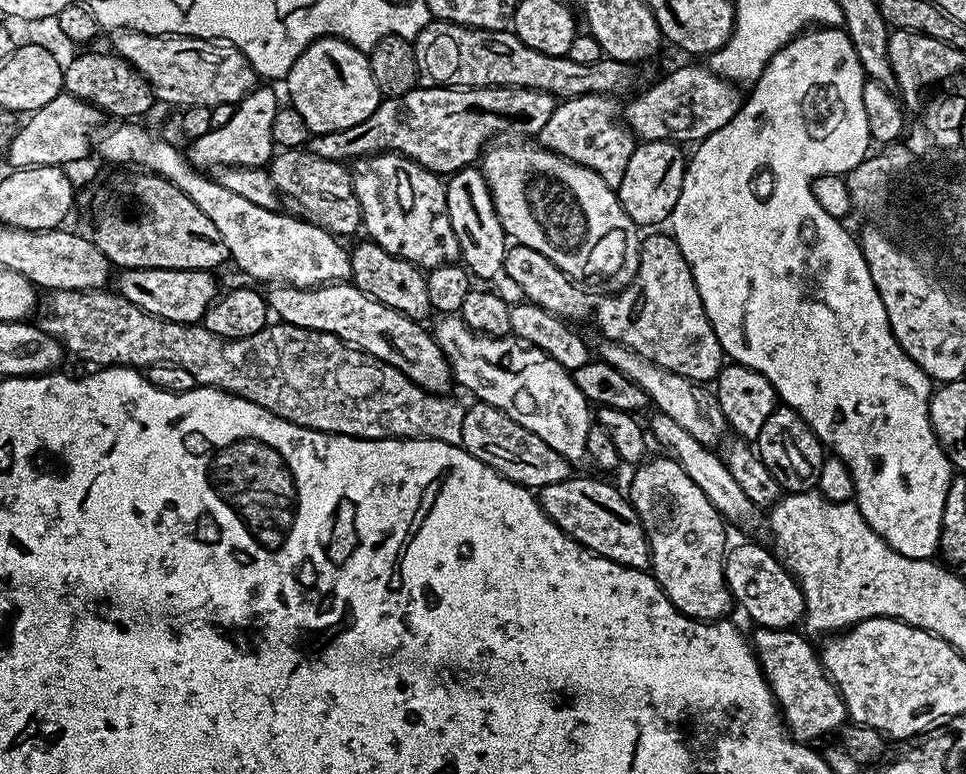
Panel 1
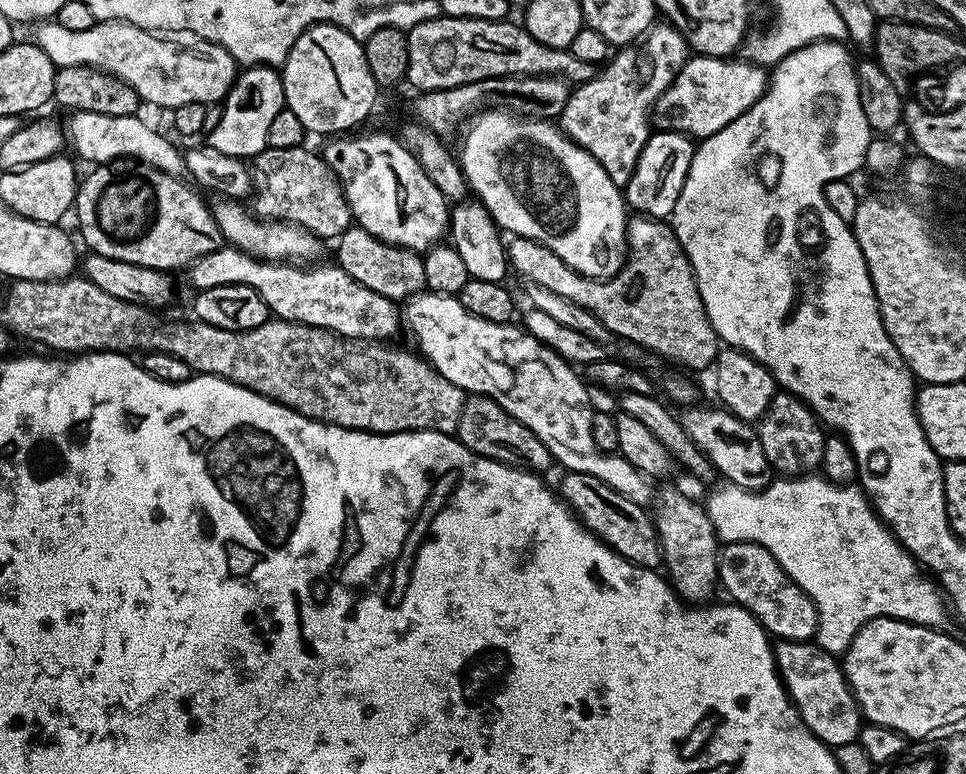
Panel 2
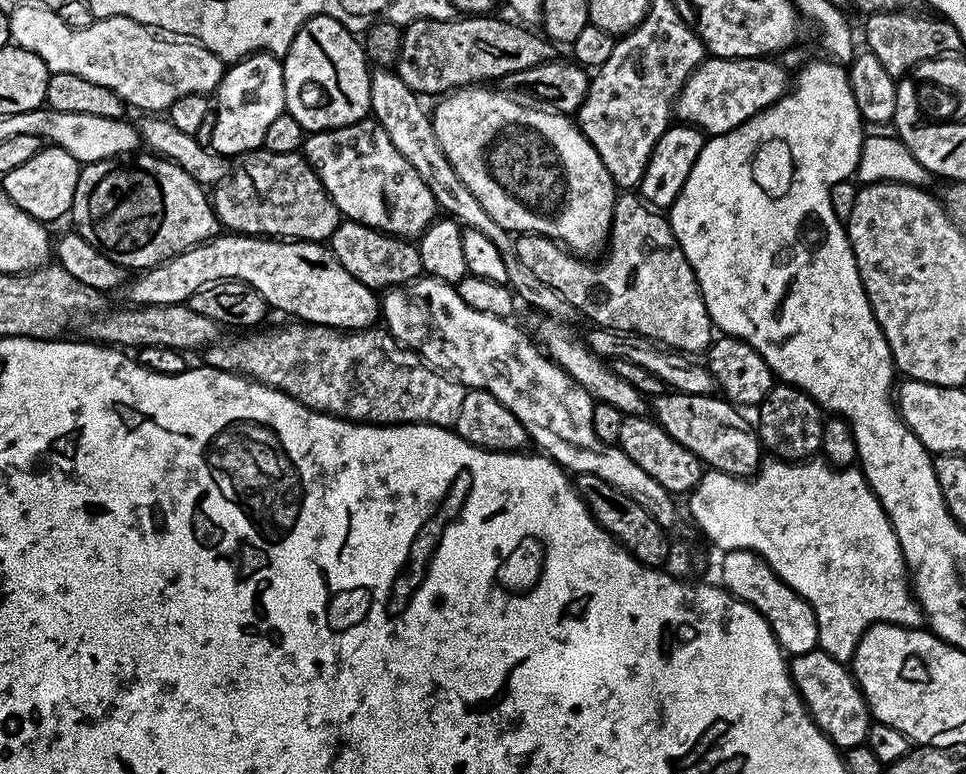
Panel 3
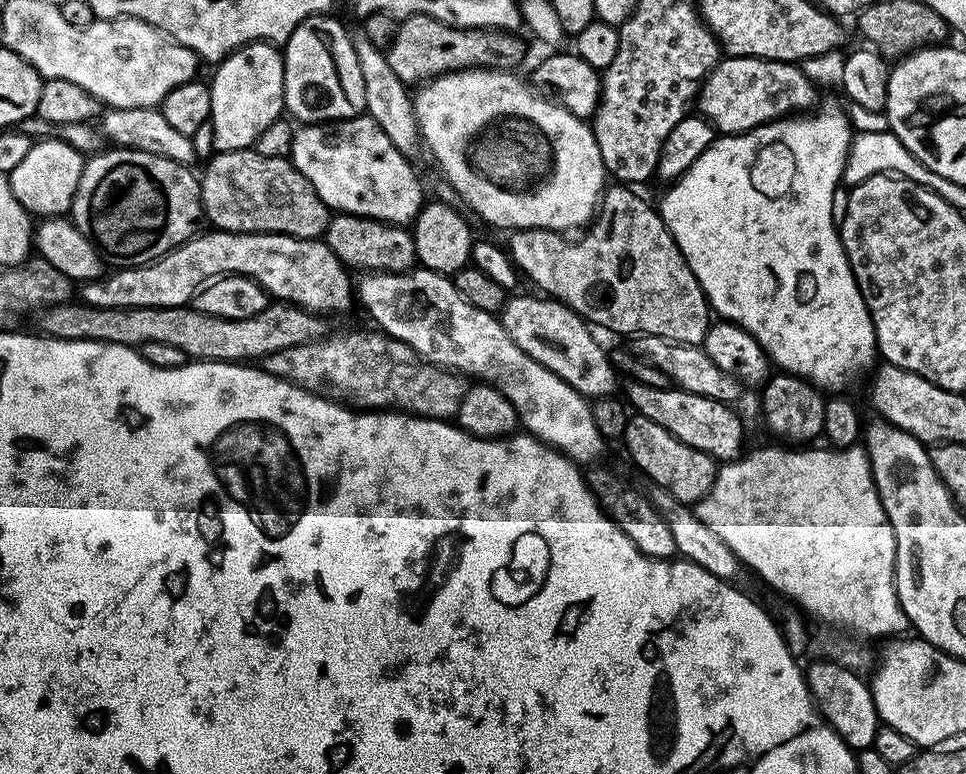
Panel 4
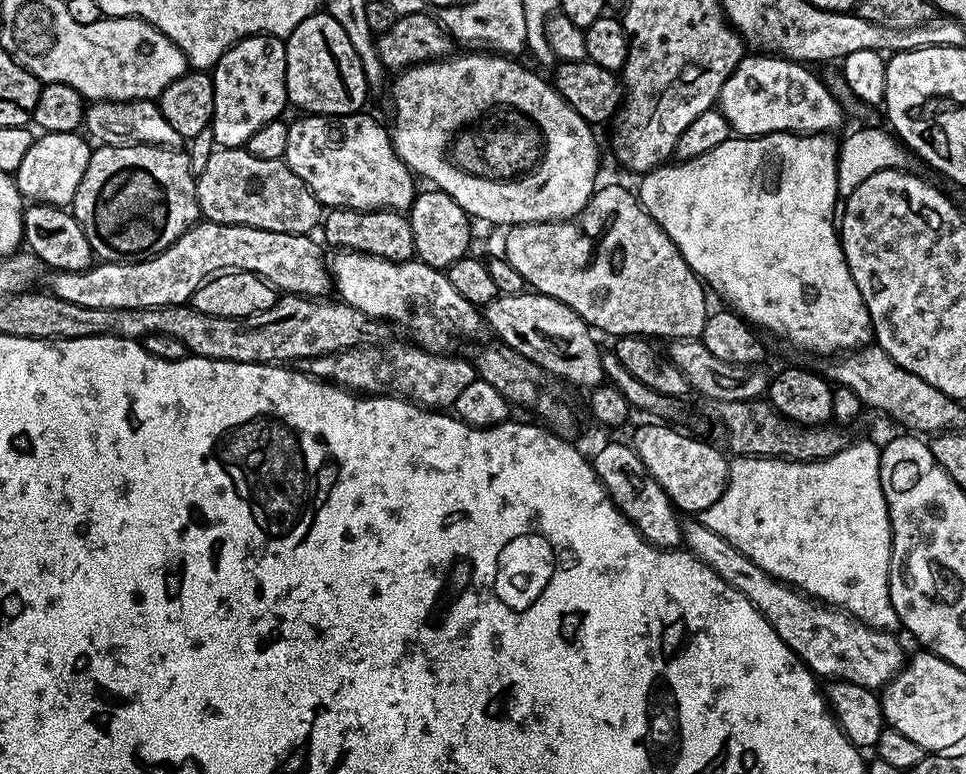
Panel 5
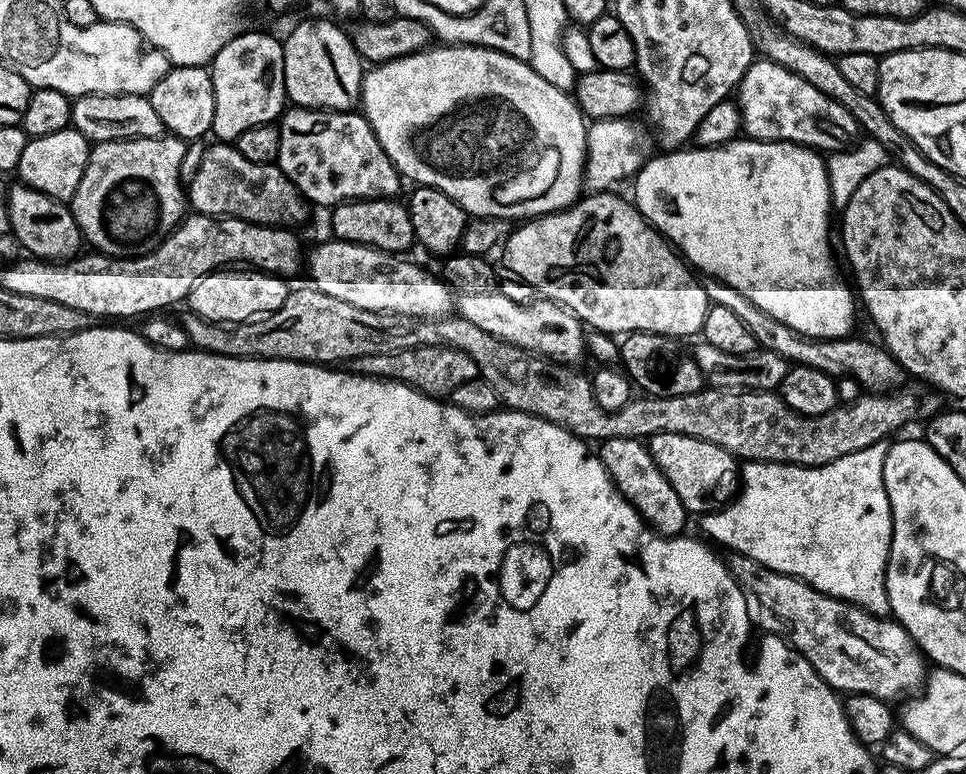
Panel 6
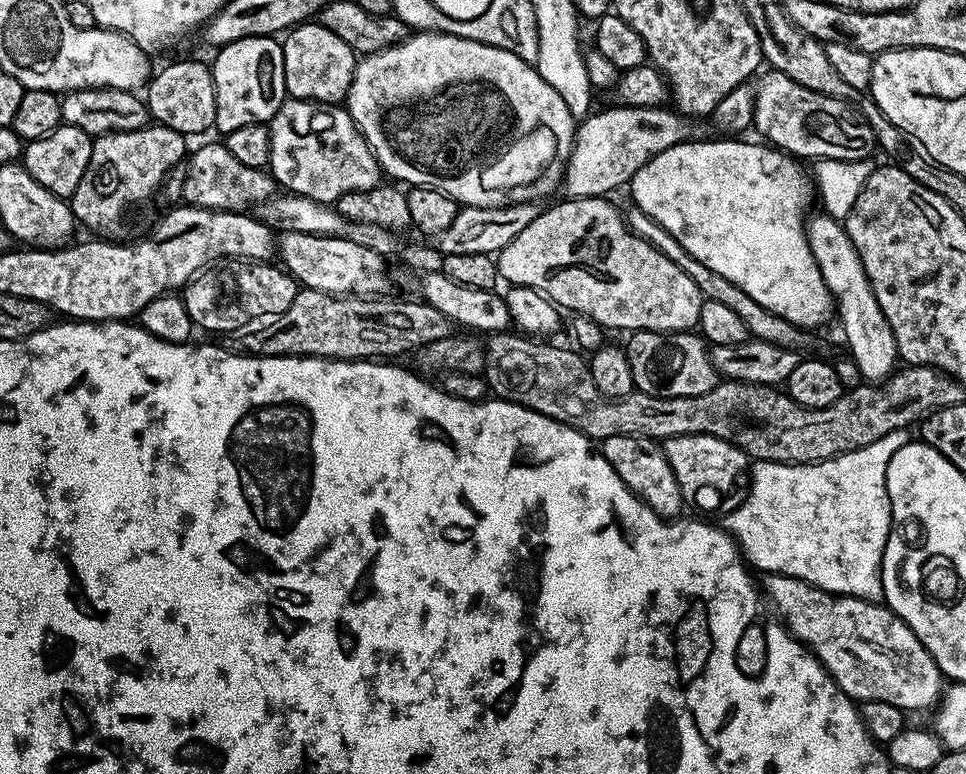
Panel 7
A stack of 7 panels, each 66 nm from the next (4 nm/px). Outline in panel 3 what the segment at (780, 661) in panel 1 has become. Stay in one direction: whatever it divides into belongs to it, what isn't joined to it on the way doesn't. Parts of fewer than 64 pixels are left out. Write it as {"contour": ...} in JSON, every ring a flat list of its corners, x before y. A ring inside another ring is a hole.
{"contour":[[815,650,791,657,790,671,812,720,827,734,831,744,835,744,837,749,847,750,861,747,867,741,870,723,868,703,845,661,835,660,830,658,830,654]]}

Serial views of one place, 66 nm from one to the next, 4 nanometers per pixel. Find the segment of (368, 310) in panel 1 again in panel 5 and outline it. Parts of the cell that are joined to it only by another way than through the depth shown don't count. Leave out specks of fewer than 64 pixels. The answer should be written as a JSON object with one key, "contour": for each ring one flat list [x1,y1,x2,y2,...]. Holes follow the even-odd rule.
{"contour":[[197,222,186,229,169,248,162,250,149,260,134,260,131,264,114,264,111,262,96,262,84,272,53,271,50,291,58,298,66,298,66,302,74,302,77,306,110,306,118,310,127,308,153,308,167,304,186,304,191,301,198,286,206,280,225,271,255,272,267,284,284,294,294,296,311,296,324,298,333,291,332,273,329,261,324,260,320,253,321,245,312,241,313,237,298,232,271,232,258,230,250,226,237,224,213,224,211,222]]}

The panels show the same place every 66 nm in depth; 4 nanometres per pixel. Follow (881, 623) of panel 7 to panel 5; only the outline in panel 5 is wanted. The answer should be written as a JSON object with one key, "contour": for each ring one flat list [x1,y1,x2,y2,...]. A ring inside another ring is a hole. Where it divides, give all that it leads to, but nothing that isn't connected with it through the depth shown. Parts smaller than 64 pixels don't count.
{"contour":[[699,518,685,519,682,527,683,547,709,564,727,584,739,590,763,614,766,622,770,622,778,638,782,638,786,646,793,648,817,677,839,678,851,684,880,690,904,667,904,648,892,637,891,631,871,628,855,616,849,616,835,606,817,602,800,589,785,584,783,580,775,580,769,572,746,558,746,554,738,550,738,546,722,538,722,534,714,534,710,526,702,526]]}

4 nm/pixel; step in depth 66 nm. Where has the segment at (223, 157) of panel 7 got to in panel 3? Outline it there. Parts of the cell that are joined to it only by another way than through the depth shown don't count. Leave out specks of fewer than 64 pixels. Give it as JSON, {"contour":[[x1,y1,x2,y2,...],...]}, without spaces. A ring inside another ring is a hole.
{"contour":[[263,150,245,152,235,161,234,167,228,173,228,179,216,185,210,199,212,209,215,210,221,225,229,233,245,236,328,242,331,241,334,230,342,219,330,194,324,189,324,183,300,152,290,154,274,154]]}

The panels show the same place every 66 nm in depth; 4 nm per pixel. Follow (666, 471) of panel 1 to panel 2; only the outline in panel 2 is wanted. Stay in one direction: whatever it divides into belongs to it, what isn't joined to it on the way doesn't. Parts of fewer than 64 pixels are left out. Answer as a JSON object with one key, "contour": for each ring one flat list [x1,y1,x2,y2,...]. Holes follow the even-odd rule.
{"contour":[[664,488,654,496,654,523,660,540,660,555,667,579,685,602,704,602,709,599,712,587,716,588,718,537,707,511,700,508,684,492,676,488]]}

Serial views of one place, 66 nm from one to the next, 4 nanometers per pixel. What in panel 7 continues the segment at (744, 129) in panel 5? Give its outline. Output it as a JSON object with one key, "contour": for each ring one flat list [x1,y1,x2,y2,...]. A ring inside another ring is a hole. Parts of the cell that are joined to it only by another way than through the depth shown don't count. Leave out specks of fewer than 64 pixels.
{"contour":[[781,72,765,73,754,84,756,105,752,123,771,147,797,158,814,156,838,160,867,160,873,155,872,151,877,151,874,130,855,103,806,90,806,86,798,86,798,82]]}

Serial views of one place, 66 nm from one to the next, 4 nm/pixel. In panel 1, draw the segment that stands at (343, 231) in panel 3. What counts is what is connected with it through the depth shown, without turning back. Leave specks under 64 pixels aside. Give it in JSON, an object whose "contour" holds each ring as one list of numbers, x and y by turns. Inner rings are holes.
{"contour":[[363,242,350,252,351,283,356,285,362,294,382,302,382,306,390,306,390,310,398,310,414,321,427,321,434,309,430,302,430,294,426,290,426,275,415,264,406,262,371,242]]}

